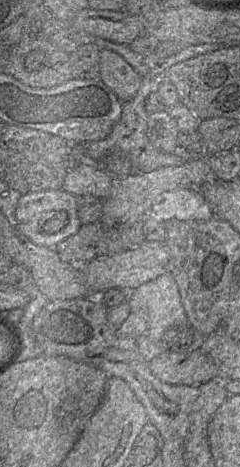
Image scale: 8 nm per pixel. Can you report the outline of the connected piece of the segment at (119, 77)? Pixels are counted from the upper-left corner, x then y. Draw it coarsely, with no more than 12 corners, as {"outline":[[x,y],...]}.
{"outline":[[101,50],[100,79],[121,102],[142,78],[122,56]]}

